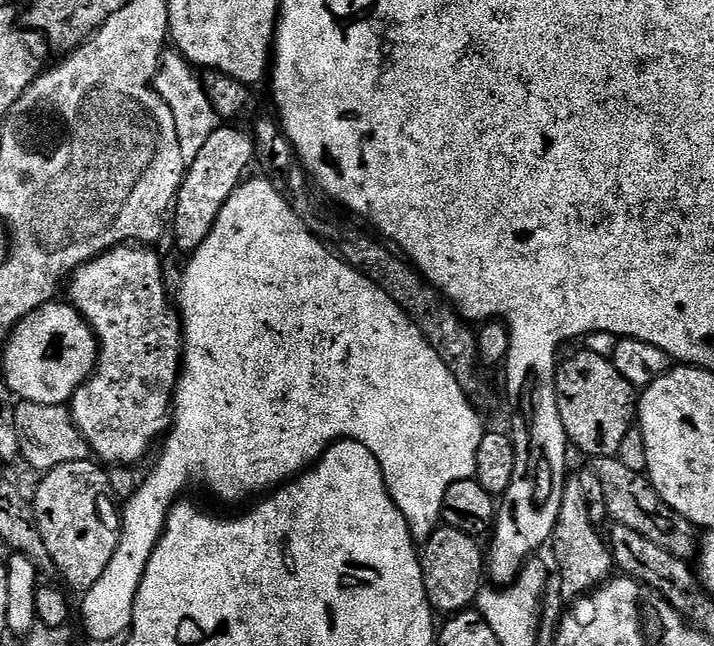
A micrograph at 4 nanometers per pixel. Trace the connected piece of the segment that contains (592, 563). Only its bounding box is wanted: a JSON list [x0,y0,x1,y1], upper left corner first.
[550,479,614,598]

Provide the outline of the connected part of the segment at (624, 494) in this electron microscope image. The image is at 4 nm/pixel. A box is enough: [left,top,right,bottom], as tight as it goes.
[594,457,697,560]

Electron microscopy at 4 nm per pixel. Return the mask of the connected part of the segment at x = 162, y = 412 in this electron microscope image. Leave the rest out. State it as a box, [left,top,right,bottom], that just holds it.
[67,246,184,466]

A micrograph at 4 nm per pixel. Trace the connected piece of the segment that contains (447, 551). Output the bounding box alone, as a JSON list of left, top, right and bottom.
[420,526,486,614]

